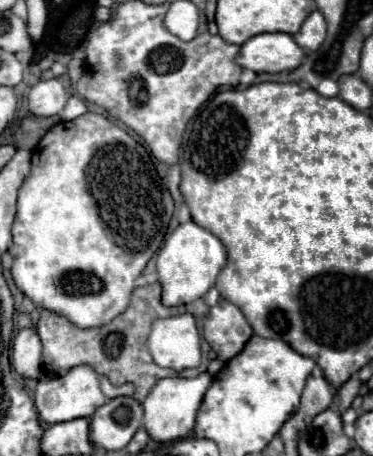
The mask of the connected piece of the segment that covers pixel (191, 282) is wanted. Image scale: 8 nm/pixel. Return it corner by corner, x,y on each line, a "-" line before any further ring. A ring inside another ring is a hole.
195,222
181,224
157,252
157,272
159,282
163,286
161,302
163,306
181,306
189,304
207,294
207,290
215,284
217,274
227,262
227,252
221,240
209,230
201,228

